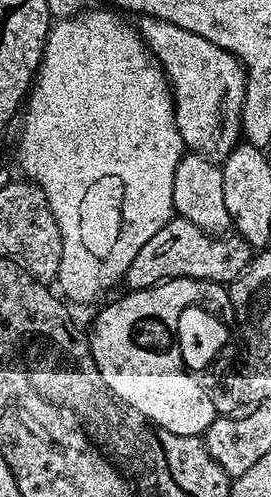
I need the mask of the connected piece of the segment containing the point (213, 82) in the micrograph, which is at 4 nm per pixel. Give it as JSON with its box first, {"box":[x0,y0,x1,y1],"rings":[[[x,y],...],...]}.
{"box":[137,16,247,162],"rings":[[[139,16],[137,20],[139,36],[147,43],[147,48],[159,59],[159,65],[167,76],[175,102],[175,125],[183,139],[184,149],[201,154],[216,162],[226,160],[228,154],[241,142],[243,130],[243,103],[247,93],[247,74],[239,59],[221,46],[213,46],[209,38],[181,30],[168,20],[158,20],[152,16]]]}

